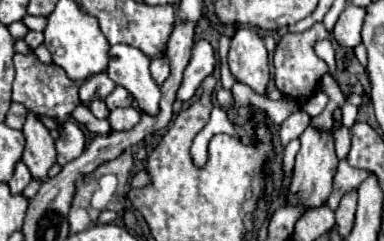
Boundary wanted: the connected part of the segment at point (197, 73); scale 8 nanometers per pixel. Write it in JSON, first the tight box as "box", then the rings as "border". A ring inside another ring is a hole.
{"box":[176,39,216,103],"border":[[[200,39],[192,49],[192,59],[190,59],[188,67],[184,69],[184,79],[176,93],[176,99],[180,103],[188,103],[194,97],[198,85],[212,73],[214,65],[216,65],[216,57],[214,57],[212,45],[204,39]]]}

